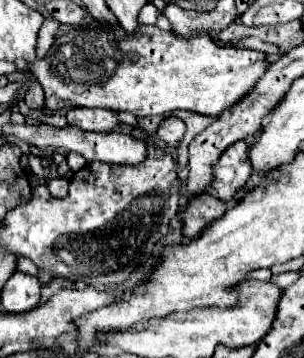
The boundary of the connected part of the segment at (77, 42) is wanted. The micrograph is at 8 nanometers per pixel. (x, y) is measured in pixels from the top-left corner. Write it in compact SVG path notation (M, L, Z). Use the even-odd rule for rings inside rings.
M92 20L84 26L70 28L54 38L48 50L50 60L50 86L46 88L46 110L62 108L112 108L132 112L136 118L152 114L168 114L172 110L192 110L204 116L216 118L228 106L234 106L264 74L264 54L256 50L222 48L212 40L198 36L192 40L172 38L170 32L162 32L156 26L140 26L134 32L126 32L120 24L108 24Z

